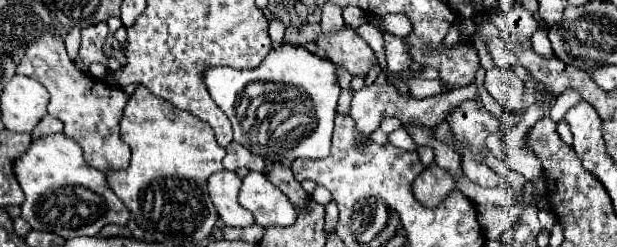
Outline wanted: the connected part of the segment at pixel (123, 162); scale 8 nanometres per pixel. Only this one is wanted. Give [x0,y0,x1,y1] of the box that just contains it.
[17,28,131,174]

